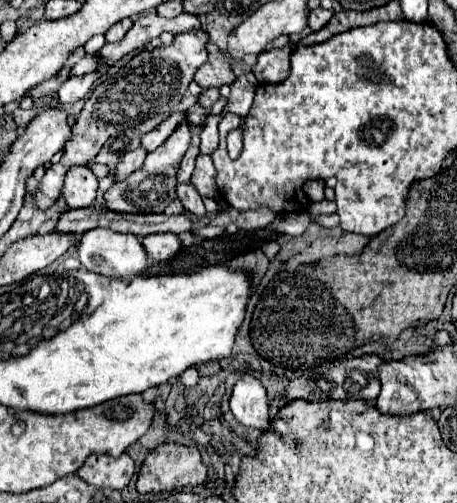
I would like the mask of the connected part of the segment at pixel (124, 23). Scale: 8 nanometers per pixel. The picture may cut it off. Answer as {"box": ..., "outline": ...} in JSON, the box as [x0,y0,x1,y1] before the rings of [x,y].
{"box":[106,18,132,42],"outline":[[[130,18],[116,22],[116,24],[106,32],[106,42],[118,42],[130,28],[132,28],[132,20],[130,20]]]}

